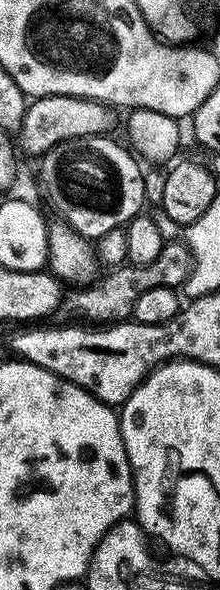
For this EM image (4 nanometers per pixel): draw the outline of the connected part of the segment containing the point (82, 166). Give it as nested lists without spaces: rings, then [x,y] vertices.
[[[110,135],[70,140],[42,157],[39,180],[58,219],[77,235],[92,242],[106,241],[114,232],[126,229],[148,207],[145,168],[124,145]]]

